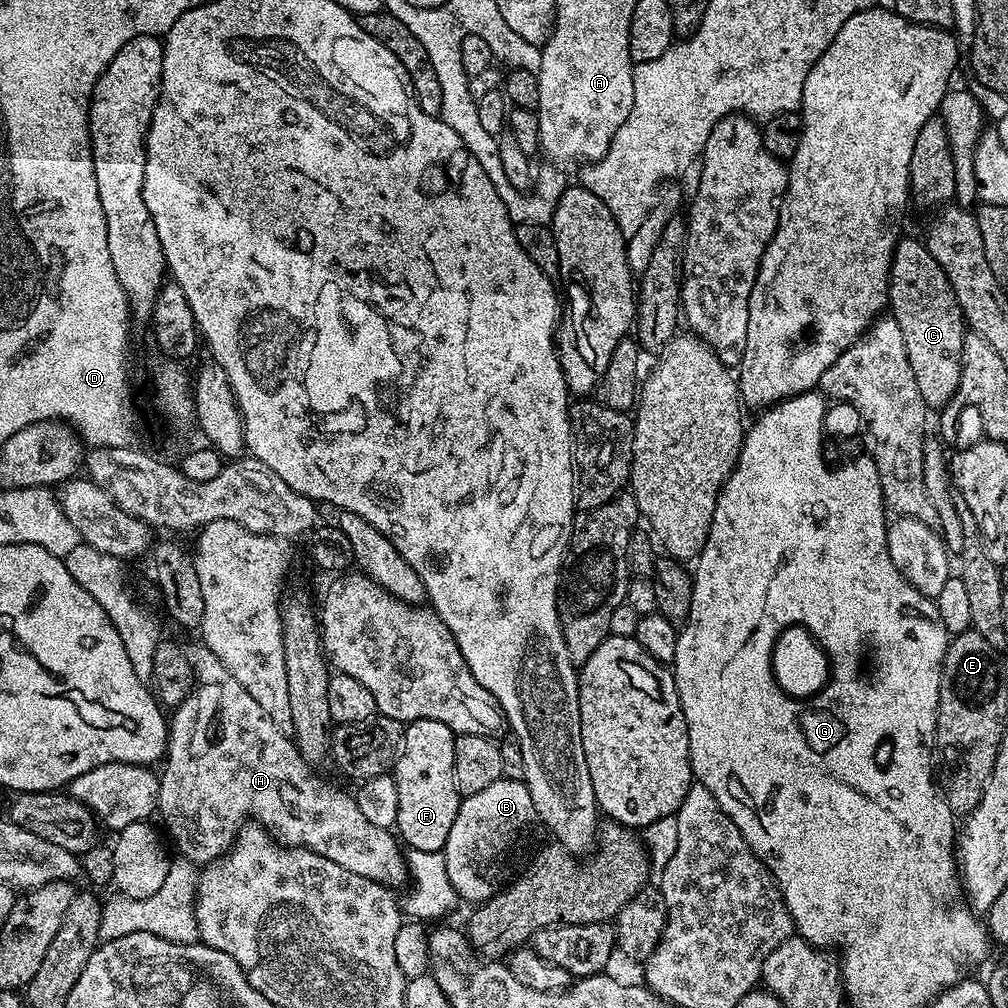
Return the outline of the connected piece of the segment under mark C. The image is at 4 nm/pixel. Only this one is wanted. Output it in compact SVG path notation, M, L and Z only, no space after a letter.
M923 239L896 241L890 277L890 312L906 338L908 357L916 371L920 389L929 409L947 409L957 396L964 365L964 311L946 270L934 258L931 247Z

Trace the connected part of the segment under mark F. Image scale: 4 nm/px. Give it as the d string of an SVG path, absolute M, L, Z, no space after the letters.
M414 720L405 727L404 748L394 769L398 786L395 831L409 849L443 853L446 838L450 838L450 826L454 826L462 799L454 778L455 741L446 722Z

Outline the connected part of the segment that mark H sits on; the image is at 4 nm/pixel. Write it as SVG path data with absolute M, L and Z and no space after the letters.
M208 654L208 655L206 655L206 656L207 656L207 657L206 657L206 658L205 658L205 660L200 660L200 661L199 661L199 660L198 660L198 659L197 659L197 660L196 660L196 661L195 661L195 664L194 664L194 680L195 680L195 683L196 683L196 685L195 685L195 687L193 687L193 690L192 690L192 693L190 693L190 695L188 695L188 697L187 697L187 698L186 698L186 699L185 699L185 700L182 700L182 701L180 701L180 703L179 703L179 704L177 704L177 705L175 705L175 708L174 708L174 711L173 711L173 712L176 712L176 713L174 713L174 714L173 714L173 716L172 716L172 713L171 713L171 716L170 716L170 731L169 731L169 733L168 733L168 751L167 751L167 753L166 753L166 759L165 759L165 760L164 760L164 761L163 761L163 764L162 764L162 767L164 767L164 772L163 772L163 771L161 771L161 772L160 772L160 773L159 773L159 777L160 777L160 789L159 789L159 790L158 790L158 816L161 816L161 818L162 818L162 819L164 819L164 824L165 824L165 825L164 825L164 824L163 824L163 827L164 827L164 828L165 828L165 829L166 829L166 832L167 832L167 828L166 828L166 827L168 827L168 832L169 832L169 833L168 833L168 832L167 832L167 835L168 835L168 836L169 836L169 837L170 837L170 840L171 840L171 836L170 836L170 835L172 835L172 840L173 840L173 841L172 841L172 840L171 840L171 843L172 843L172 844L173 844L173 845L174 845L174 848L175 848L175 844L174 844L174 843L176 843L176 848L177 848L177 850L178 850L178 851L180 851L180 852L177 852L177 853L179 853L179 855L180 855L180 856L181 856L181 857L184 857L184 858L185 858L185 859L187 859L187 860L190 860L190 861L192 861L192 863L193 863L193 864L195 864L195 865L197 865L197 866L203 866L203 865L206 865L206 864L210 864L210 863L212 863L212 861L214 861L214 860L217 860L217 859L218 859L218 857L220 857L220 856L223 856L223 855L224 855L224 853L225 853L225 852L227 852L227 851L228 851L228 849L229 849L229 848L231 848L231 846L232 846L232 844L233 844L233 842L234 842L234 841L235 841L235 840L236 840L236 833L237 833L237 832L239 832L239 831L240 831L240 829L241 829L241 827L242 827L242 825L243 825L243 824L244 824L244 823L245 823L245 821L247 821L247 820L248 820L248 819L249 819L249 816L248 816L248 812L253 812L253 814L254 814L254 815L256 815L256 816L261 816L261 818L260 818L260 817L256 817L256 818L259 818L259 819L260 819L260 820L261 820L261 821L263 821L263 823L264 823L264 824L265 824L265 825L267 825L267 827L268 827L268 828L269 828L269 829L272 829L272 830L275 830L275 831L276 831L276 832L277 832L277 833L279 833L279 835L280 835L280 836L281 836L281 837L284 837L284 836L289 836L289 838L290 838L290 839L292 839L292 840L289 840L289 841L291 841L291 843L292 843L292 844L293 844L293 845L296 845L296 846L303 846L303 847L305 847L305 848L309 848L309 849L311 849L311 851L312 851L312 852L317 852L317 853L318 853L318 854L322 854L322 855L323 855L323 856L329 856L329 858L331 858L331 860L333 860L333 861L334 861L334 862L338 862L338 866L342 866L342 867L343 867L343 868L345 868L345 869L346 869L346 870L350 870L350 871L351 871L351 872L353 872L353 873L354 873L354 874L358 874L358 875L359 875L359 876L361 876L361 877L362 877L362 878L366 878L366 879L367 879L367 880L373 880L373 881L374 881L374 882L378 882L378 883L379 883L379 884L383 884L383 885L385 885L385 886L387 886L387 887L388 887L388 888L389 888L389 889L392 889L392 890L396 890L396 887L398 887L398 886L399 886L399 884L400 884L400 883L402 883L402 882L403 882L403 880L404 880L404 879L405 879L405 880L406 880L406 881L407 881L407 880L408 880L408 879L409 879L409 876L410 876L410 873L409 873L409 865L408 865L408 862L407 862L407 859L406 859L406 852L405 852L405 849L404 849L404 848L403 848L403 847L402 847L402 844L401 844L401 841L400 841L400 840L399 840L399 839L397 839L397 837L396 837L396 836L395 836L395 835L393 835L393 833L392 833L392 832L391 832L391 831L389 831L389 829L387 829L387 828L383 828L383 827L382 827L382 826L374 826L374 822L370 822L370 818L366 818L366 814L362 814L362 810L358 810L358 806L357 806L357 805L356 805L356 798L355 798L355 795L353 795L353 793L352 793L352 792L351 792L351 791L350 791L350 792L349 792L349 793L348 793L348 792L343 792L343 790L342 790L342 789L340 789L340 788L339 788L339 786L338 786L338 785L336 785L336 784L331 784L331 782L330 782L330 781L328 781L328 780L323 780L323 778L322 778L322 777L320 777L320 776L319 776L319 774L318 774L318 773L316 773L316 772L319 772L319 771L317 771L317 769L316 769L316 768L315 768L315 767L313 767L313 765L310 765L310 764L308 764L308 762L307 762L307 760L306 760L306 758L304 758L304 757L303 757L303 754L301 754L301 753L300 753L300 750L299 750L299 748L297 748L297 746L296 746L296 742L295 742L295 739L293 739L293 737L292 737L292 736L291 736L291 735L289 735L289 733L288 733L288 732L287 732L287 731L285 731L285 729L284 729L284 728L283 728L283 727L281 727L281 725L279 725L279 724L276 724L276 723L274 723L274 721L272 721L272 720L271 720L271 719L270 719L270 717L269 717L269 716L268 716L268 715L267 715L267 714L266 714L266 710L262 710L262 706L258 706L258 702L254 702L254 698L250 698L250 690L246 690L246 686L242 686L242 682L238 682L238 678L234 678L234 677L233 677L233 676L232 676L232 671L230 671L230 669L228 669L228 668L227 668L227 666L225 666L225 664L223 664L223 663L222 663L222 661L220 661L220 659L219 659L219 657L217 657L217 656L215 656L215 655L213 655L213 654Z

